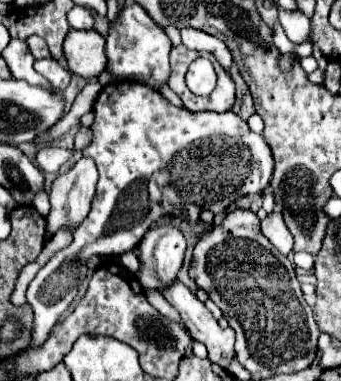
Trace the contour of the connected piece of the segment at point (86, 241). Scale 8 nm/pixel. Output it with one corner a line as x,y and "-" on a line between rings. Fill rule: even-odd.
115,82
107,84
93,104
95,122
91,124
91,144
83,148
83,156
91,156
99,170
99,184
91,204
89,216
75,228
73,242
65,250
57,252
49,262
37,272
27,288
27,302
33,306
33,344
39,346
49,330
59,322
61,314
69,308
77,296
79,284
85,278
81,274
81,264
93,256
119,256
127,250
133,250
143,234
159,218
177,218
197,224
201,210
205,208
229,208
237,198
259,194
271,180
273,174
273,156
271,148
261,134
255,134
243,118
233,112
191,112
185,108
173,106
163,98
155,88
147,88
141,82

